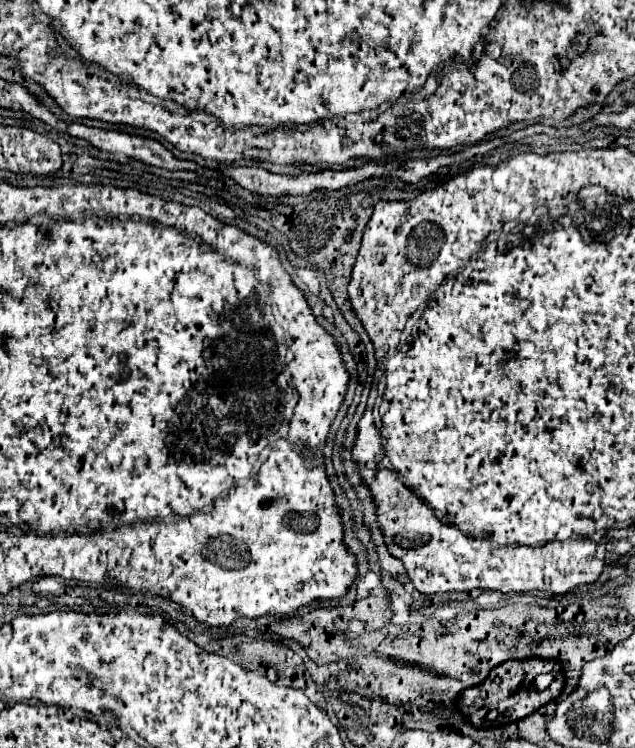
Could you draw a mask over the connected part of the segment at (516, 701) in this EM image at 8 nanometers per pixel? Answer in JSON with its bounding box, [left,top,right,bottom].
[460,657,564,727]

